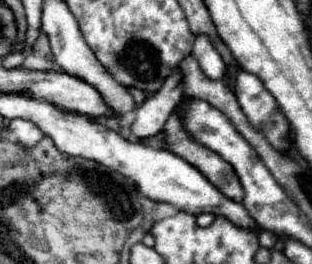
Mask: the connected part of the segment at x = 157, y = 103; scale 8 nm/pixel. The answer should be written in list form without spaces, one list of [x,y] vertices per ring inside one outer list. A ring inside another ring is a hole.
[[[176,70],[162,82],[160,90],[154,96],[146,98],[146,102],[140,106],[140,110],[136,112],[136,120],[130,126],[132,136],[136,136],[138,140],[146,140],[160,134],[168,116],[174,112],[182,98],[184,98],[182,78],[180,72]]]

